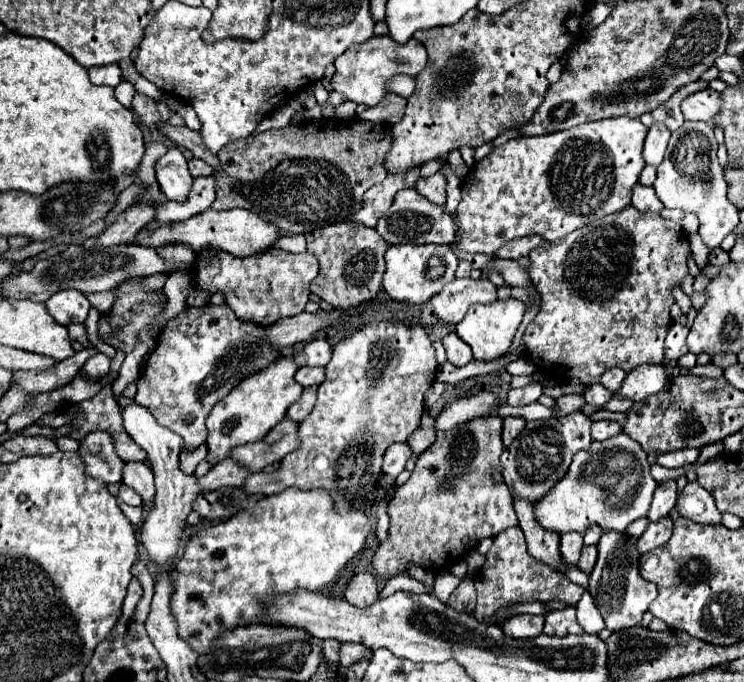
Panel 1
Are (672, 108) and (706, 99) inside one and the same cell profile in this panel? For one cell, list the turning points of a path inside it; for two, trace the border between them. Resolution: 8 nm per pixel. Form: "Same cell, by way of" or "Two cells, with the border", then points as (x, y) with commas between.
Two cells, with the border (685, 120), (681, 110), (682, 101), (686, 99), (686, 97), (692, 95), (692, 93), (697, 93), (698, 91), (702, 91), (702, 89), (709, 88)

